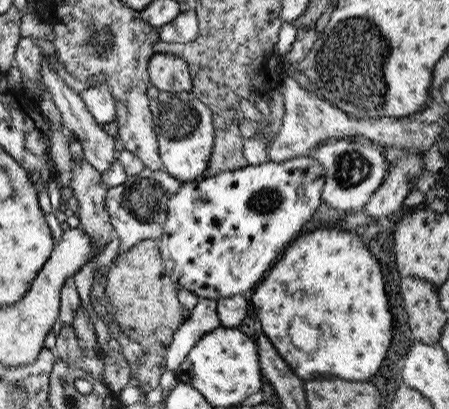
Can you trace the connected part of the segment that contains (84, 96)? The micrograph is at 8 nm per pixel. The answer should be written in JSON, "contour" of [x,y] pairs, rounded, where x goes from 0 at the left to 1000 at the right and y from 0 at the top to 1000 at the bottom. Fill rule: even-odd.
{"contour":[[[234,203],[212,205],[183,220],[176,230],[189,264],[223,311],[258,293],[254,240]]]}

